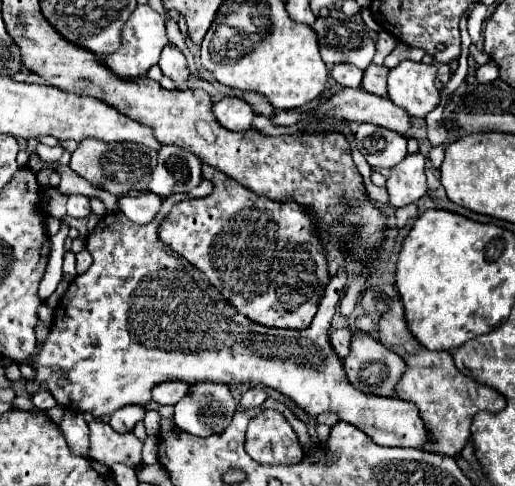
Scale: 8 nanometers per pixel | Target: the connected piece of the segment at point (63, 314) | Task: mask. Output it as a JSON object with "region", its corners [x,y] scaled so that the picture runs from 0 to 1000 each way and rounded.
{"region":[[[313,434],[293,459],[266,463],[235,438],[208,438],[165,488],[165,512],[177,521],[181,545],[138,578],[138,595],[126,599],[115,632],[103,640],[107,677],[99,669],[80,718],[56,739],[56,751],[68,759],[68,800],[52,800],[60,817],[76,800],[91,800],[111,833],[200,858],[243,833],[282,833],[293,821],[293,800],[328,780],[359,788],[379,788],[383,780],[414,780],[445,792],[495,788],[565,817],[604,858],[616,858],[627,846],[658,850],[666,866],[713,891],[732,916],[821,924],[825,879],[817,879],[810,837],[802,837],[802,829],[783,829],[771,817],[732,817],[685,800],[670,780],[662,739],[654,739],[650,722],[639,714],[643,652],[650,648],[654,619],[674,582],[670,549],[658,549],[654,566],[639,574],[623,611],[627,628],[619,628],[600,677],[561,681],[507,673],[460,644],[456,632],[445,632],[433,607],[410,591],[406,574],[398,574],[383,549],[348,529],[340,533],[328,521],[328,508],[305,492],[305,467],[317,442],[320,438]]]}

